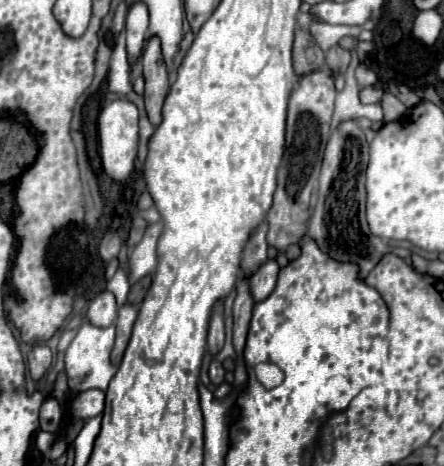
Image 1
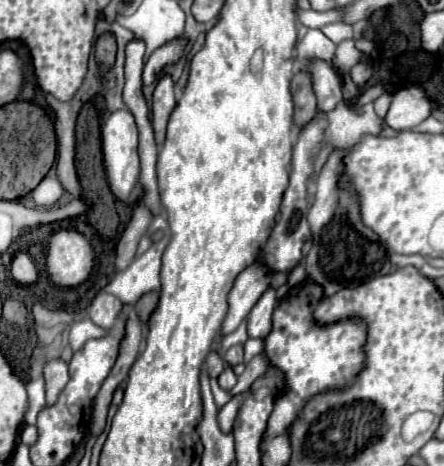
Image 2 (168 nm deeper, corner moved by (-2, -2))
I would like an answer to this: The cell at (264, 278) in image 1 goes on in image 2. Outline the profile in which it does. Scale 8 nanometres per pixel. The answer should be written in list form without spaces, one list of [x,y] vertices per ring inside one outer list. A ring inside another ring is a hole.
[[[270,287],[248,315],[248,337],[258,339],[268,337],[268,333],[272,331],[274,307],[276,307],[276,291]]]

